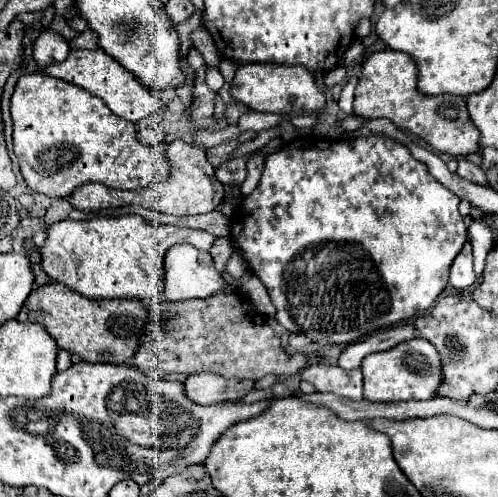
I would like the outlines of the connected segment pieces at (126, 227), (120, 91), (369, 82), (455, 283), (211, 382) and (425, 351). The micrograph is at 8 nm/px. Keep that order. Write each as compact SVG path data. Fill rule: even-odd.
M140 215L96 217L86 221L64 219L48 229L42 253L42 269L52 281L64 283L90 299L160 297L164 291L164 253L172 245L189 243L208 251L216 237L174 225L152 225Z
M72 49L68 53L68 57L62 63L52 63L48 67L44 67L46 75L64 79L68 83L74 83L86 91L90 91L92 95L104 99L104 103L108 105L108 109L112 113L116 113L118 117L138 123L142 119L146 119L148 115L152 115L158 109L158 101L152 95L150 89L146 89L134 73L130 73L128 69L124 69L114 57L110 57L108 53L104 53L102 49Z
M384 49L368 55L362 69L362 81L354 93L354 115L362 119L390 119L396 127L412 131L422 137L428 145L432 145L440 153L448 153L454 157L468 157L478 147L480 133L472 125L466 99L456 95L438 95L428 97L416 89L418 69L412 57L400 51Z
M464 243L462 251L456 255L456 259L454 259L454 263L452 263L448 285L450 285L454 291L464 291L464 289L468 289L474 281L476 281L476 273L474 273L472 245L470 245L470 243Z
M214 373L190 375L184 385L186 385L186 395L198 405L238 401L254 389L254 381L236 381L236 377L224 379L216 377Z
M422 337L404 341L388 351L372 353L362 361L364 373L364 399L376 403L396 403L396 401L426 401L436 395L442 385L440 355L436 347Z

